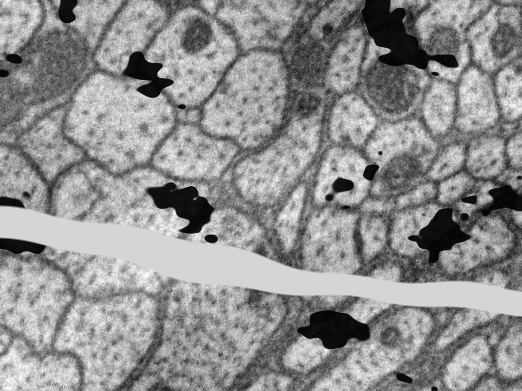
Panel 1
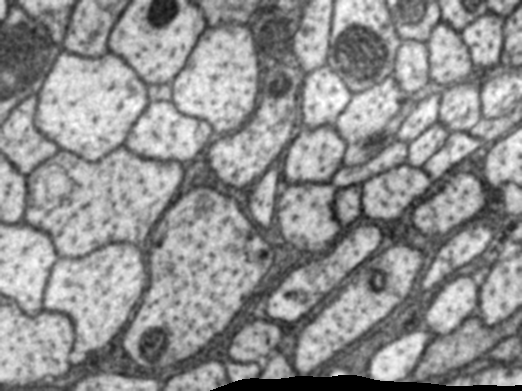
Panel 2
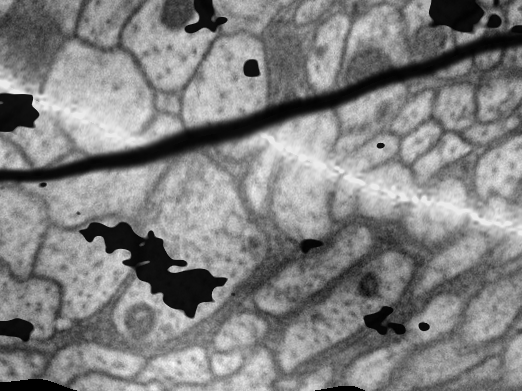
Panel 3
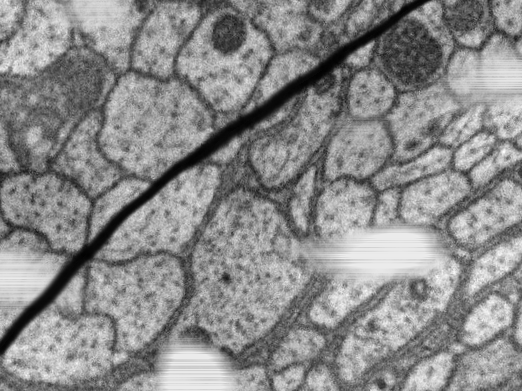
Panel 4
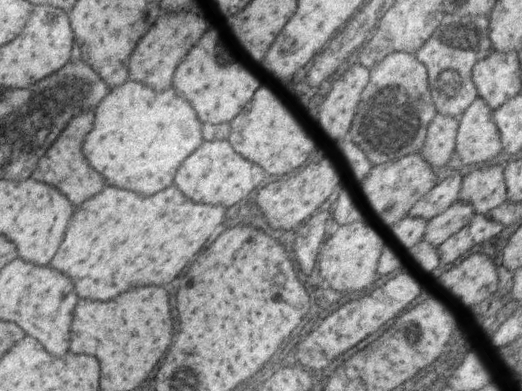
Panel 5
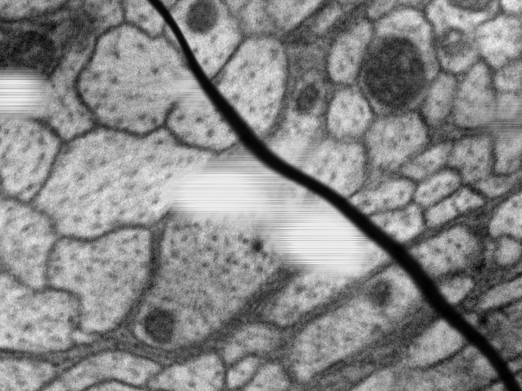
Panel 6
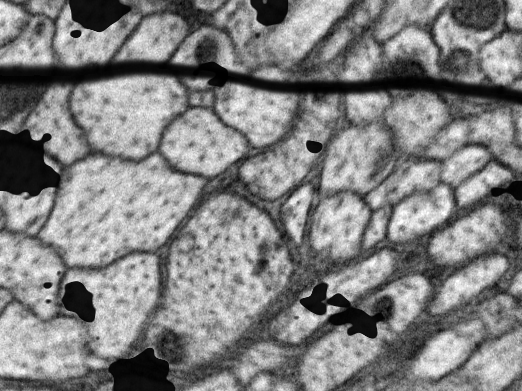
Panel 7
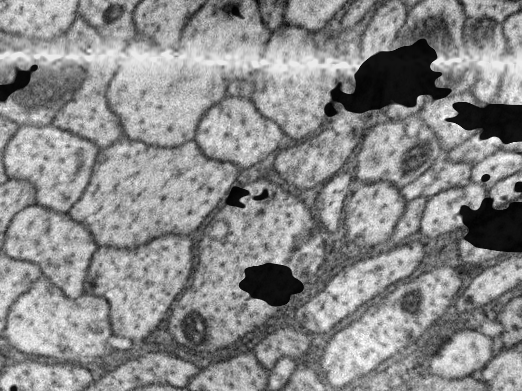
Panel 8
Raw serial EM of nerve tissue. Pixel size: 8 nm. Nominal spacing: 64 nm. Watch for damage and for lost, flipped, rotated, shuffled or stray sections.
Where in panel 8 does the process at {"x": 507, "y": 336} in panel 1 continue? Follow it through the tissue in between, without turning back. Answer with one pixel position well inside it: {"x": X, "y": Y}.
{"x": 513, "y": 371}

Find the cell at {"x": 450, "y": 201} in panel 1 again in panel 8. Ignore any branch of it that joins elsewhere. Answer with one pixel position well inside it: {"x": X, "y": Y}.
{"x": 504, "y": 163}

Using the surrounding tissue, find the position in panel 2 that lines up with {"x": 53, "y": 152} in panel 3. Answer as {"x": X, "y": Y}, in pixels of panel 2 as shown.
{"x": 39, "y": 156}

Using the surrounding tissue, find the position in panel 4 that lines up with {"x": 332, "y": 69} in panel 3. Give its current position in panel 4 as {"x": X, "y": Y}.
{"x": 368, "y": 50}

